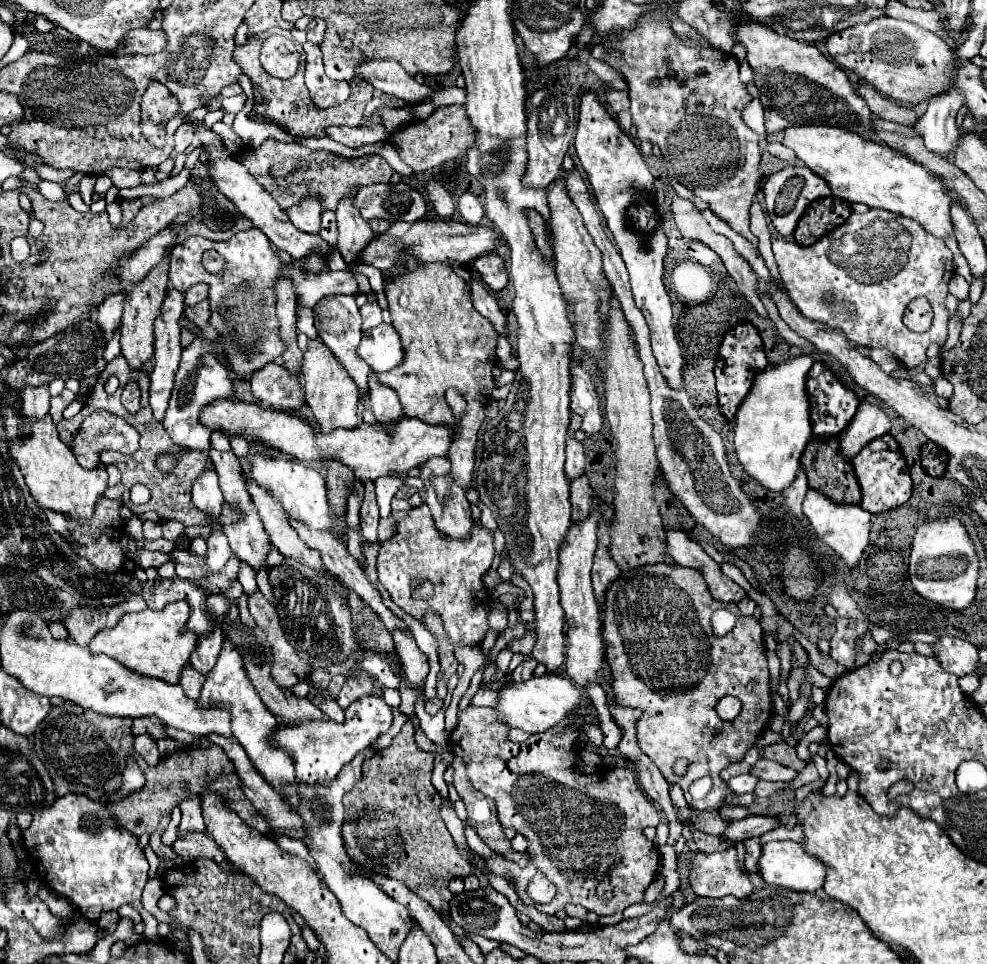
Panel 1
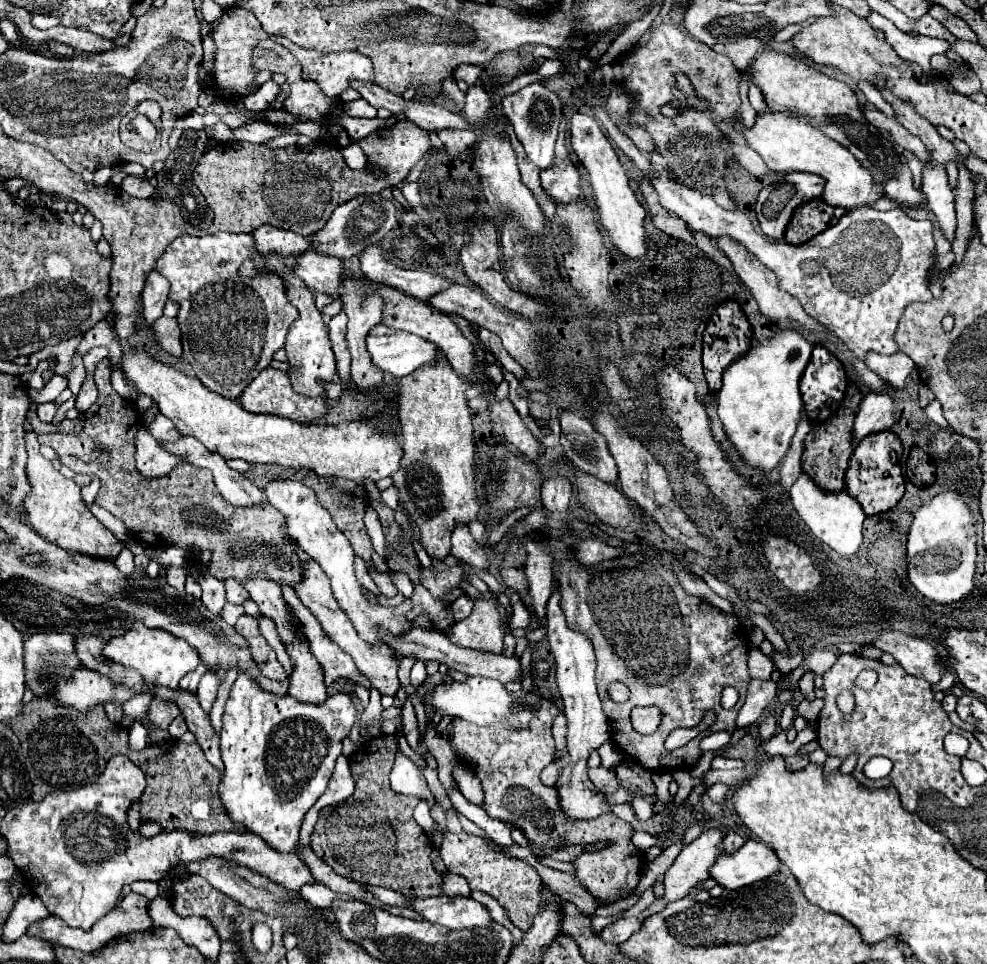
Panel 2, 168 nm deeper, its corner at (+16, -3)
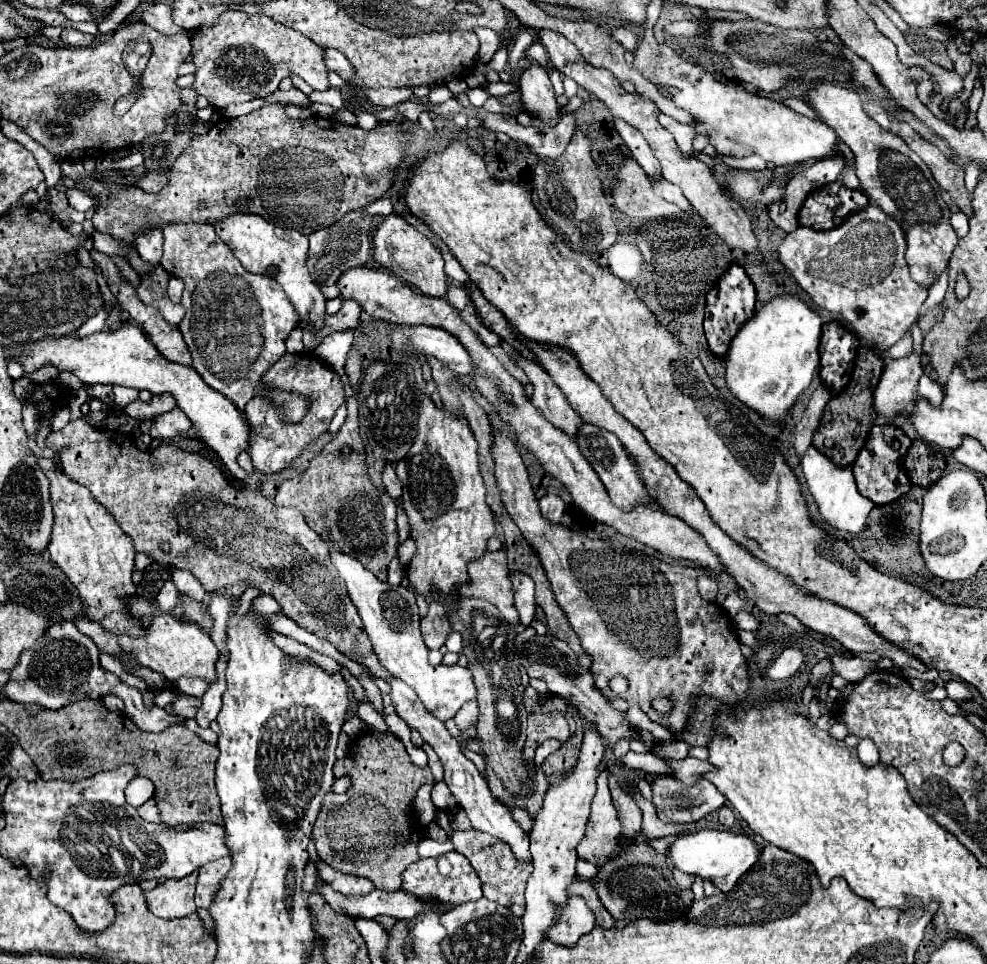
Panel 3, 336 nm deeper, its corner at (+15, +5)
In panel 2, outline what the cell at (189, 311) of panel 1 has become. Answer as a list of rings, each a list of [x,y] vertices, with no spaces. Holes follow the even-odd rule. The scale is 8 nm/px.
[[[160,317],[152,325],[152,339],[160,345],[162,351],[180,357],[182,355],[182,343],[180,343],[180,327],[176,319]]]

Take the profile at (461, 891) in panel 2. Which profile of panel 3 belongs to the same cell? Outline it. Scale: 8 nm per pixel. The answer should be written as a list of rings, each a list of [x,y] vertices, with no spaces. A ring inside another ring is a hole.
[[[450,851],[436,858],[421,859],[409,865],[403,875],[403,889],[417,895],[417,897],[431,897],[445,903],[461,905],[467,901],[479,899],[481,893],[481,881],[471,867],[469,859],[459,855],[457,851]]]

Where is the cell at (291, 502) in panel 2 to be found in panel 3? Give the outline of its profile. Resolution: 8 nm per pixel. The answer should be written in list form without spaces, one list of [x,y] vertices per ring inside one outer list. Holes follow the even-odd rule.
[[[329,539],[327,545],[331,553],[331,563],[345,581],[347,593],[359,611],[363,629],[373,643],[379,663],[391,675],[403,679],[409,687],[413,687],[417,697],[421,699],[421,703],[431,715],[435,715],[441,721],[453,719],[463,703],[473,701],[477,697],[477,687],[473,683],[473,673],[469,671],[469,667],[429,665],[427,661],[429,649],[425,647],[421,631],[419,631],[419,609],[417,609],[413,591],[407,591],[401,585],[393,587],[379,581],[371,571],[367,571],[361,563],[357,563],[355,555],[343,553],[333,539]]]

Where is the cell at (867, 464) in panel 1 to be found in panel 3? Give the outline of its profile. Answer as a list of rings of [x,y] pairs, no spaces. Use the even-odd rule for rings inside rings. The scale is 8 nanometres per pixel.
[[[873,425],[869,431],[869,439],[865,441],[865,447],[859,451],[859,457],[853,463],[853,475],[859,487],[859,493],[867,499],[871,499],[875,505],[885,505],[901,495],[905,495],[911,487],[909,477],[905,475],[905,455],[911,445],[911,439],[903,433],[901,427],[895,425]]]

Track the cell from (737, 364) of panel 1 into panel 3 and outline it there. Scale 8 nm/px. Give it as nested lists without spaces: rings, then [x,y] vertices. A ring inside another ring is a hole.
[[[731,265],[727,269],[727,273],[707,293],[705,337],[707,337],[709,349],[715,353],[715,357],[723,359],[727,355],[727,349],[729,349],[733,337],[753,317],[753,313],[755,313],[755,287],[739,265]]]

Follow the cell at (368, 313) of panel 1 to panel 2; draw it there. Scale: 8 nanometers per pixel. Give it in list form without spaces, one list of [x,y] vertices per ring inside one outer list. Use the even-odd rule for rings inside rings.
[[[342,311],[338,315],[334,315],[328,323],[332,350],[336,353],[338,375],[342,379],[342,383],[346,383],[350,379],[350,351],[346,345],[346,323],[348,323],[348,317]]]

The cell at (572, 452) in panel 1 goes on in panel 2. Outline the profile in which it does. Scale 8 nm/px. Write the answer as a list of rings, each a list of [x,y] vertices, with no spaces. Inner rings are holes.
[[[566,477],[546,479],[542,485],[542,507],[550,513],[566,513],[572,487]]]

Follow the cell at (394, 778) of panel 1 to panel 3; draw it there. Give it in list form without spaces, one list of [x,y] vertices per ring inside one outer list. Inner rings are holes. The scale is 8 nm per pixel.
[[[369,729],[353,739],[347,755],[337,761],[335,775],[349,775],[351,787],[341,795],[329,793],[323,799],[323,807],[313,827],[313,841],[319,857],[343,873],[371,879],[381,891],[401,889],[401,875],[409,863],[419,861],[417,845],[423,841],[423,835],[417,835],[417,829],[411,827],[415,821],[409,817],[409,809],[417,789],[425,783],[433,783],[431,769],[415,767],[409,761],[401,739],[393,733]],[[399,823],[409,827],[401,831]]]

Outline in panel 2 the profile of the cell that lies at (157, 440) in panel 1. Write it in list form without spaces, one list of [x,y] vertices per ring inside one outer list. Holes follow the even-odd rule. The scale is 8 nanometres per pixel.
[[[104,363],[96,365],[94,371],[94,381],[98,385],[98,399],[92,409],[86,413],[80,413],[84,419],[84,429],[78,435],[70,433],[50,433],[50,435],[38,435],[38,441],[42,445],[48,445],[56,451],[60,463],[74,473],[86,473],[94,475],[100,479],[100,491],[96,495],[96,503],[110,511],[114,517],[118,517],[126,529],[144,545],[154,545],[156,547],[180,547],[190,555],[210,551],[210,575],[214,575],[220,581],[234,579],[238,583],[244,583],[244,579],[270,579],[276,581],[278,585],[288,585],[294,589],[294,583],[300,581],[300,557],[296,557],[294,549],[296,543],[292,541],[288,529],[286,529],[286,517],[276,511],[268,501],[262,501],[252,507],[232,507],[214,487],[212,473],[208,469],[192,467],[190,463],[178,463],[168,475],[164,475],[158,481],[146,479],[138,469],[136,469],[136,447],[134,447],[134,437],[136,431],[142,427],[142,419],[136,413],[136,407],[132,401],[122,399],[110,383],[110,371],[104,367]]]

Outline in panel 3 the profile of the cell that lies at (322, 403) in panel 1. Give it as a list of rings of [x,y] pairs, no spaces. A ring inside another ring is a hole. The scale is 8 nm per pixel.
[[[233,213],[229,219],[223,219],[215,223],[217,235],[231,247],[235,257],[241,261],[241,265],[251,271],[265,275],[271,267],[275,267],[273,279],[283,287],[287,297],[291,299],[297,315],[299,325],[305,329],[307,325],[313,325],[315,331],[321,331],[325,327],[325,295],[321,293],[321,287],[311,279],[307,269],[307,257],[309,257],[309,243],[307,237],[293,229],[281,229],[269,221],[265,221],[259,215],[251,213]]]

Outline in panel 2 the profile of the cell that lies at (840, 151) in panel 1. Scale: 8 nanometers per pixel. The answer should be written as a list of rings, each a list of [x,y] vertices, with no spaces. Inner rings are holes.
[[[756,113],[756,123],[750,129],[742,123],[740,115],[736,115],[734,127],[740,127],[744,131],[746,145],[750,149],[754,149],[764,159],[764,163],[768,165],[770,171],[776,171],[776,173],[778,171],[782,171],[782,173],[802,171],[802,173],[824,175],[828,185],[824,187],[822,199],[826,203],[830,203],[832,207],[856,209],[856,207],[872,205],[874,201],[884,197],[882,187],[872,183],[870,173],[864,167],[860,167],[856,157],[846,147],[842,147],[834,139],[826,137],[820,129],[810,125],[800,115],[794,115],[794,113],[792,115],[790,113]]]

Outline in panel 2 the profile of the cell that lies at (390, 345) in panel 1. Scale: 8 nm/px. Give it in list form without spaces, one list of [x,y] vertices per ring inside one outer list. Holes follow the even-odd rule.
[[[376,325],[376,329],[372,329],[368,333],[368,351],[372,355],[372,361],[376,367],[380,367],[382,371],[394,375],[394,377],[404,377],[410,375],[412,371],[416,371],[422,365],[432,365],[438,361],[438,347],[418,335],[406,333],[406,331],[392,331],[390,327],[384,325]]]

